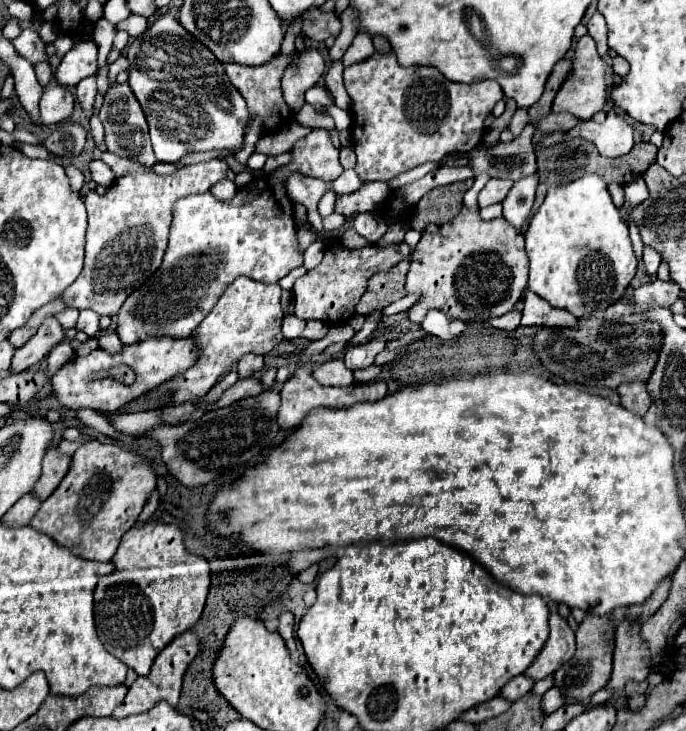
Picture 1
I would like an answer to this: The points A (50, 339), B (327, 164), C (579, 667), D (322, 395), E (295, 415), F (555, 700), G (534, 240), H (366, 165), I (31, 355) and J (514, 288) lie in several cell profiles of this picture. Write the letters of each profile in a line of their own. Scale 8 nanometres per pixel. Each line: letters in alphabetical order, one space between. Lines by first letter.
A I
B
C
D E
F
G
H
J

